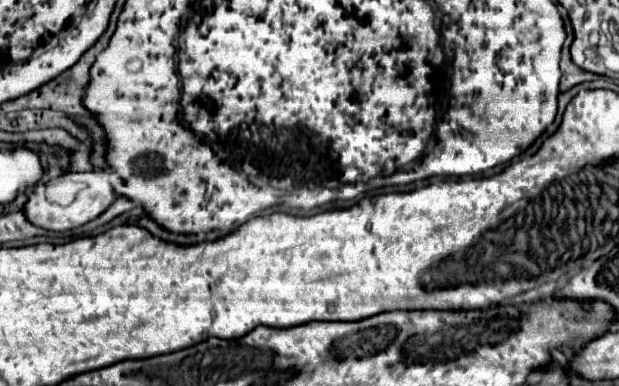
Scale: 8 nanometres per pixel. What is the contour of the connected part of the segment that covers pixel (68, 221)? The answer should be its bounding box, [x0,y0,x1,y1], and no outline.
[25,169,123,231]

